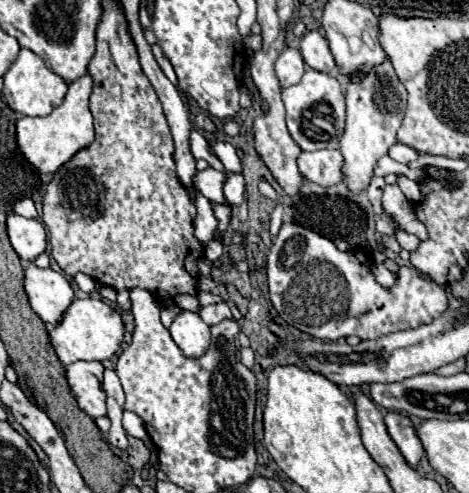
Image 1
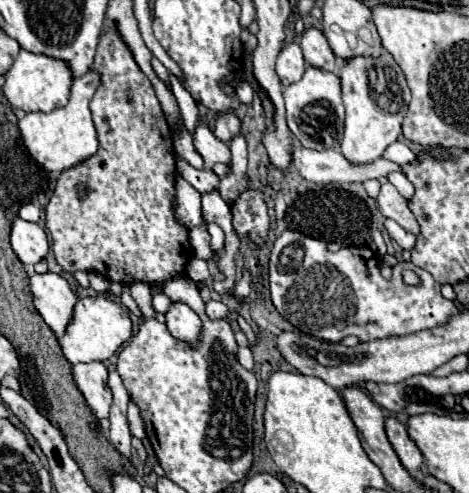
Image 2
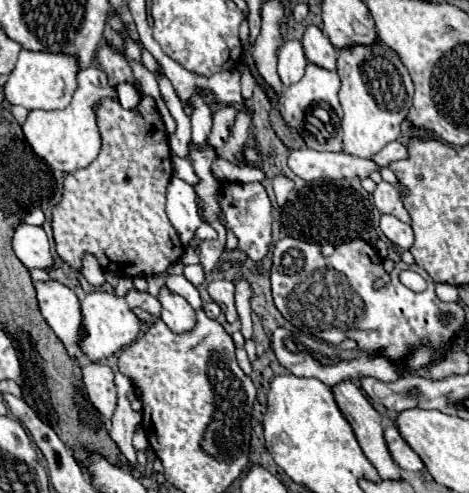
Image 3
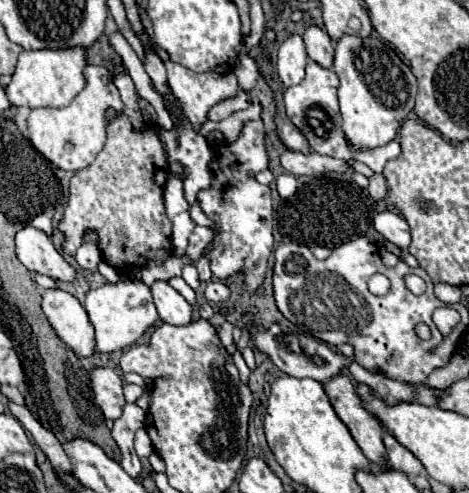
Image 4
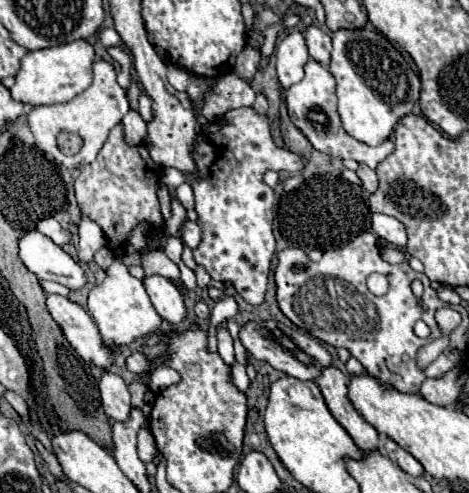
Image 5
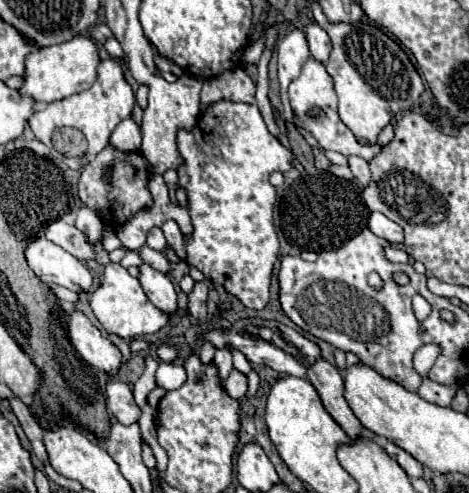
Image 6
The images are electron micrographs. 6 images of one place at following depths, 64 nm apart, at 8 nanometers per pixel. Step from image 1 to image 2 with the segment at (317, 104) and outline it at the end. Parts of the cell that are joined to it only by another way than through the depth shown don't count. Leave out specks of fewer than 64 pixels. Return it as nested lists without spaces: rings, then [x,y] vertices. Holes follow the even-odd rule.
[[[308,66],[300,82],[284,88],[284,100],[288,128],[304,148],[328,150],[340,146],[344,128],[344,106],[340,98],[340,78],[336,74]]]

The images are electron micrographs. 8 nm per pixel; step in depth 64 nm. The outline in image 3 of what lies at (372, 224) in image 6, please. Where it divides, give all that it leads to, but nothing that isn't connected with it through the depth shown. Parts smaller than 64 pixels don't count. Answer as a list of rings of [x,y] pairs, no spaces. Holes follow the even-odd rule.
[[[382,214],[380,218],[380,230],[384,232],[384,236],[394,242],[396,246],[408,250],[414,242],[414,234],[412,234],[412,228],[410,224],[404,224],[402,220],[398,220],[396,216],[392,214]]]

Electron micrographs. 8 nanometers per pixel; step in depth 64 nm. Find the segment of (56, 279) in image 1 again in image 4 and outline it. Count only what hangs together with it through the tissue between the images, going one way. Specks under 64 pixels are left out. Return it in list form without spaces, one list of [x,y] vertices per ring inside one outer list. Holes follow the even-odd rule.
[[[44,290],[42,310],[56,334],[80,356],[96,356],[94,326],[82,304],[64,290]]]

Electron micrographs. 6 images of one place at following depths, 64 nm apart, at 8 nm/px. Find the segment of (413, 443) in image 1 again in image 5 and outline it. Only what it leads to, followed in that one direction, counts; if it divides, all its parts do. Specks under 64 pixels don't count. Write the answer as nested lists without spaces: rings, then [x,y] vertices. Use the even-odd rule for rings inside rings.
[[[388,438],[388,440],[384,442],[384,450],[386,450],[388,458],[390,458],[392,462],[396,462],[406,474],[410,474],[410,476],[422,476],[422,472],[424,472],[422,464],[420,464],[412,454],[408,454],[404,448],[400,448],[394,440]]]

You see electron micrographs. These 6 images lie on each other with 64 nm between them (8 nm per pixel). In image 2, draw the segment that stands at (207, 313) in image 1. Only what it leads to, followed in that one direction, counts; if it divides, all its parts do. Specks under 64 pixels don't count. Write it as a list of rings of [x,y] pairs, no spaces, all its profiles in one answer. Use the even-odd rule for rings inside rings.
[[[208,302],[208,304],[206,304],[206,314],[208,314],[212,320],[226,318],[226,316],[228,316],[228,308],[226,308],[226,304],[222,304],[222,302]]]

